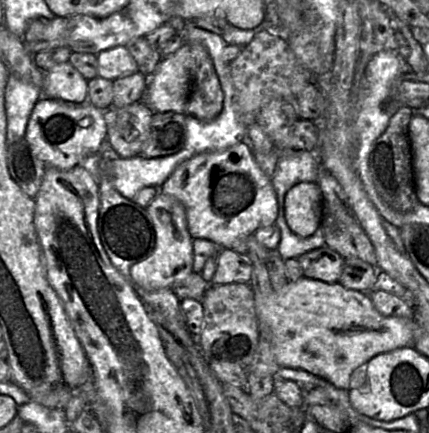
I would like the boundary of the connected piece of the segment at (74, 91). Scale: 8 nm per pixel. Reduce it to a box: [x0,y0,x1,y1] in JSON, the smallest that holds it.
[44,60,88,104]

